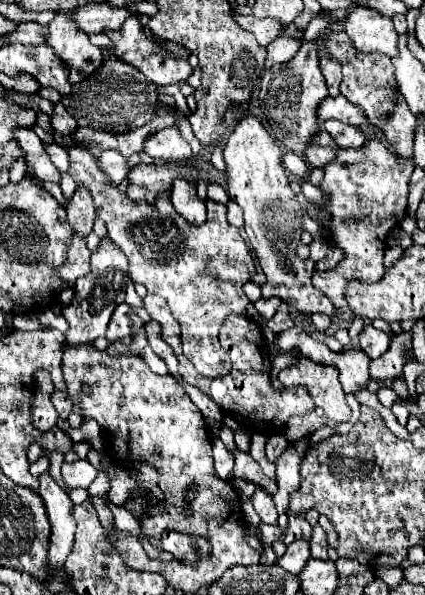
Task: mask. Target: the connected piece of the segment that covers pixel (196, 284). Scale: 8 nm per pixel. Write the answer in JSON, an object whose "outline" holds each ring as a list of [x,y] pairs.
{"outline":[[[71,146],[71,148],[67,148],[67,154],[69,154],[69,162],[71,162],[69,174],[73,176],[73,180],[77,184],[79,182],[87,184],[87,188],[93,194],[97,216],[103,218],[109,228],[109,240],[113,240],[113,244],[117,248],[121,248],[121,252],[129,258],[131,280],[135,284],[143,284],[149,294],[159,294],[161,298],[165,298],[171,308],[171,314],[179,320],[183,354],[193,362],[197,372],[203,376],[217,378],[217,376],[227,374],[231,370],[231,360],[229,360],[229,354],[221,348],[217,334],[227,316],[231,316],[231,314],[245,316],[251,300],[245,296],[243,284],[249,280],[251,272],[255,272],[255,262],[249,252],[249,246],[245,244],[241,232],[227,222],[227,208],[223,204],[206,199],[207,221],[203,226],[193,226],[193,224],[185,222],[177,212],[165,214],[165,210],[171,208],[167,194],[161,194],[161,202],[157,202],[153,206],[149,206],[149,204],[137,206],[137,202],[127,198],[127,194],[119,192],[119,188],[113,186],[109,182],[109,178],[105,178],[105,172],[101,170],[101,166],[97,166],[97,160],[91,154],[87,154],[87,150],[83,150],[79,146]]]}

